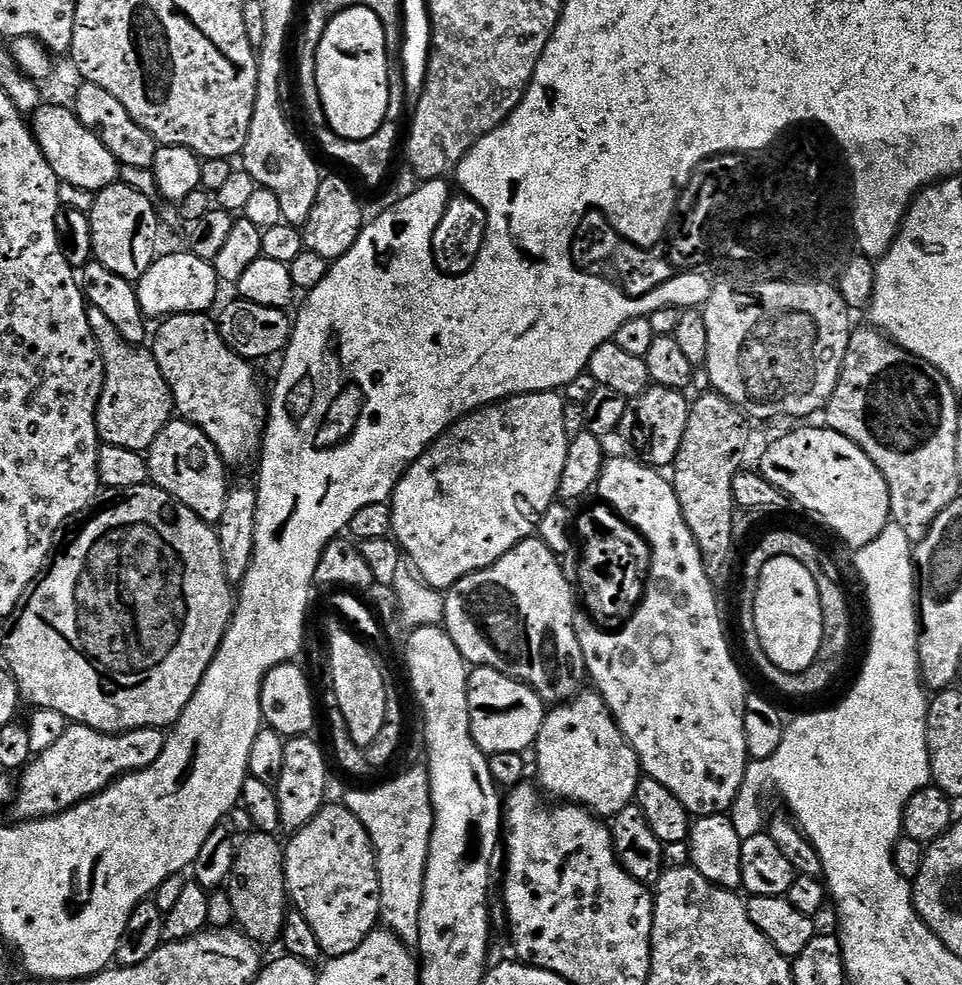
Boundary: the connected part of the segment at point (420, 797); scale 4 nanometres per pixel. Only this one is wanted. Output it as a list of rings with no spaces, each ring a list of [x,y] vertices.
[[[427,767],[412,768],[377,788],[348,792],[342,797],[342,803],[356,815],[358,822],[362,822],[372,839],[380,883],[380,920],[383,927],[394,933],[402,943],[419,945],[418,918],[422,914],[422,890],[434,826]]]

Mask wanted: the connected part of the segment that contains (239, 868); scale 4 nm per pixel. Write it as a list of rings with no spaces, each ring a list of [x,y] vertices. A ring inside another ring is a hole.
[[[253,831],[250,834],[244,840],[242,838],[237,845],[234,866],[228,876],[226,891],[232,902],[235,923],[244,935],[260,946],[272,943],[275,945],[280,939],[282,926],[287,923],[289,903],[285,886],[284,847],[281,841],[276,840],[278,838],[273,833]]]

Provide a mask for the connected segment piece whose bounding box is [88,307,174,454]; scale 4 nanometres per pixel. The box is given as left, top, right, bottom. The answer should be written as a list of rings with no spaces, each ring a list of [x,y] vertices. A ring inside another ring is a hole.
[[[89,307],[88,321],[96,339],[96,345],[100,348],[100,357],[104,360],[104,389],[96,407],[96,431],[99,432],[103,443],[110,446],[122,446],[122,450],[147,453],[154,438],[158,438],[160,431],[166,427],[169,420],[173,419],[172,391],[168,388],[158,362],[152,357],[147,347],[126,342],[126,338],[122,338],[122,334],[114,330],[113,324],[106,319],[106,314],[102,314],[102,310]]]

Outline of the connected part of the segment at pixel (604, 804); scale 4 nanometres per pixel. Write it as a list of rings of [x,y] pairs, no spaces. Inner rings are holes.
[[[581,690],[563,706],[553,707],[545,715],[542,730],[534,745],[535,752],[536,772],[540,775],[539,787],[549,797],[557,796],[555,798],[557,801],[579,804],[600,818],[614,818],[622,809],[635,801],[636,787],[642,779],[640,760],[616,724],[606,702],[595,690]]]

